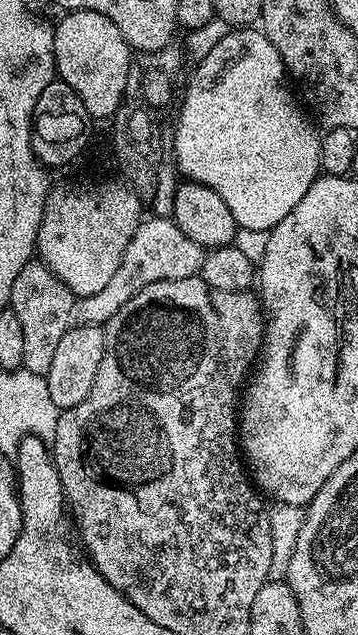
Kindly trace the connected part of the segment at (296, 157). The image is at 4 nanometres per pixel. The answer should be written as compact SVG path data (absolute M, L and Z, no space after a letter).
M231 29L193 70L194 75L182 98L178 123L174 126L174 162L181 177L220 192L224 204L232 208L232 216L239 227L271 231L300 204L304 192L308 192L320 176L319 131L288 85L286 65L280 60L280 52L272 48L272 40L268 40L261 29Z

